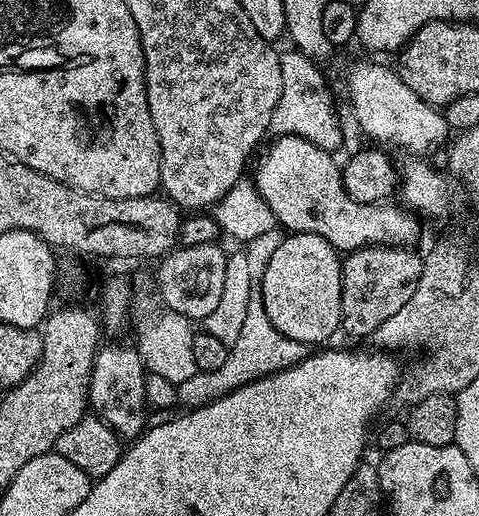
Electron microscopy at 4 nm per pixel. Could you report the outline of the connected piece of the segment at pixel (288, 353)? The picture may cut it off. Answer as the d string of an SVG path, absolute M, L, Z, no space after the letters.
M255 286L251 292L250 303L247 304L246 323L243 324L235 344L229 348L226 363L213 372L198 371L195 376L177 384L175 386L176 401L180 405L182 402L186 409L197 409L241 386L245 386L247 383L293 367L308 357L308 354L309 348L306 343L283 336L271 324L271 320L267 317L266 308L263 306L261 289Z

